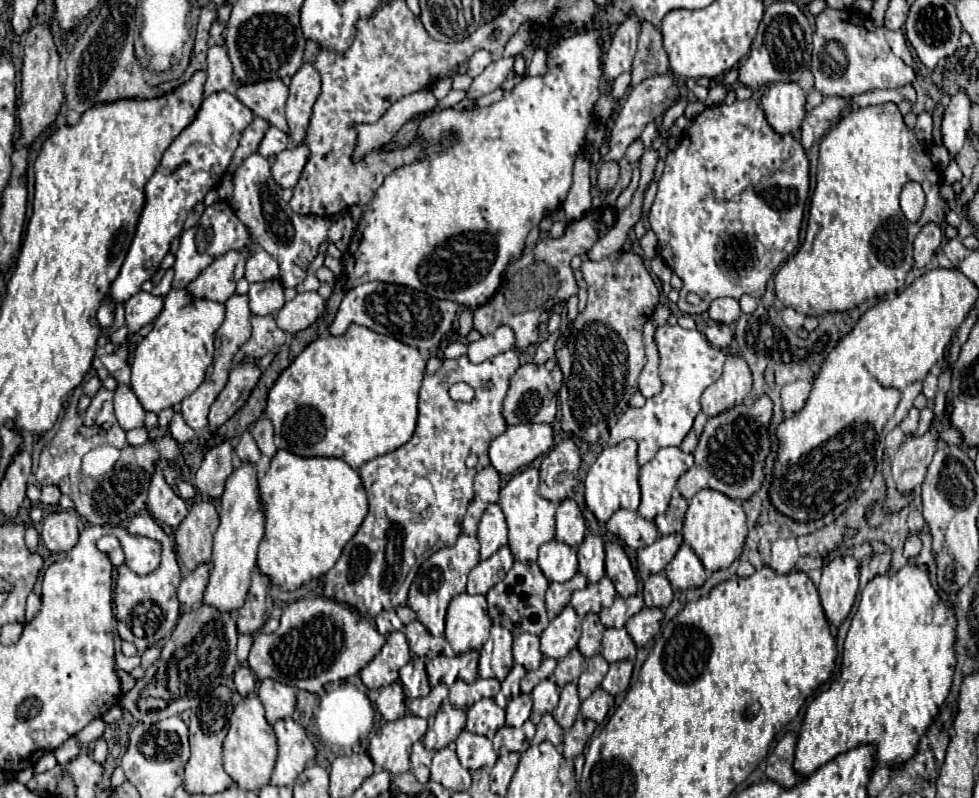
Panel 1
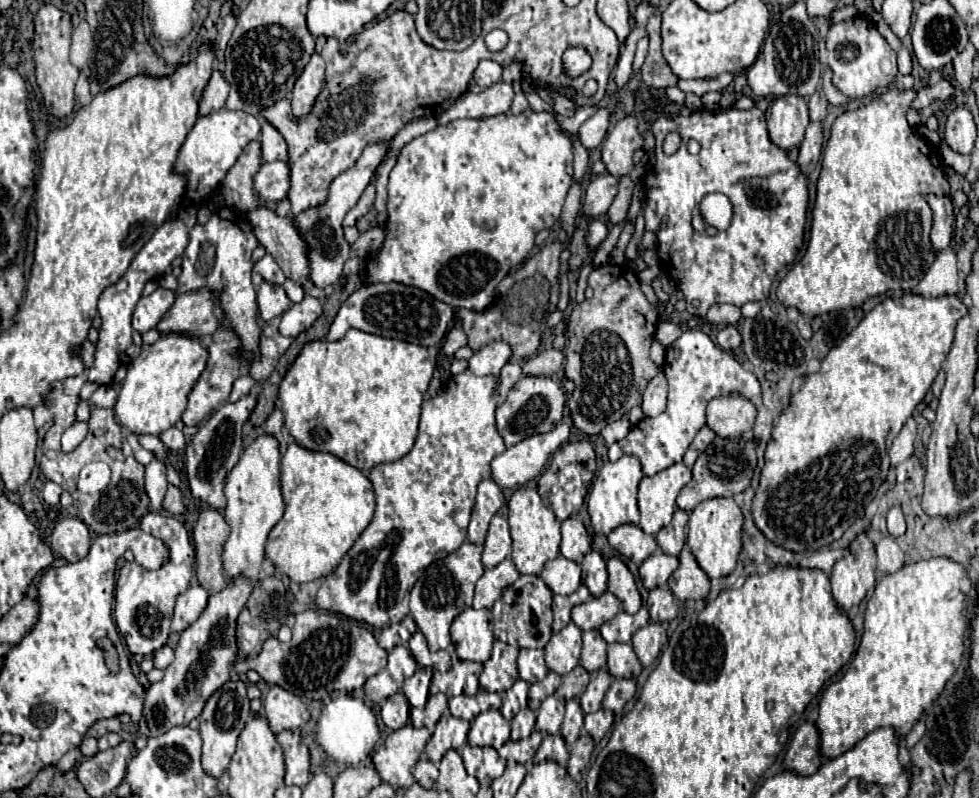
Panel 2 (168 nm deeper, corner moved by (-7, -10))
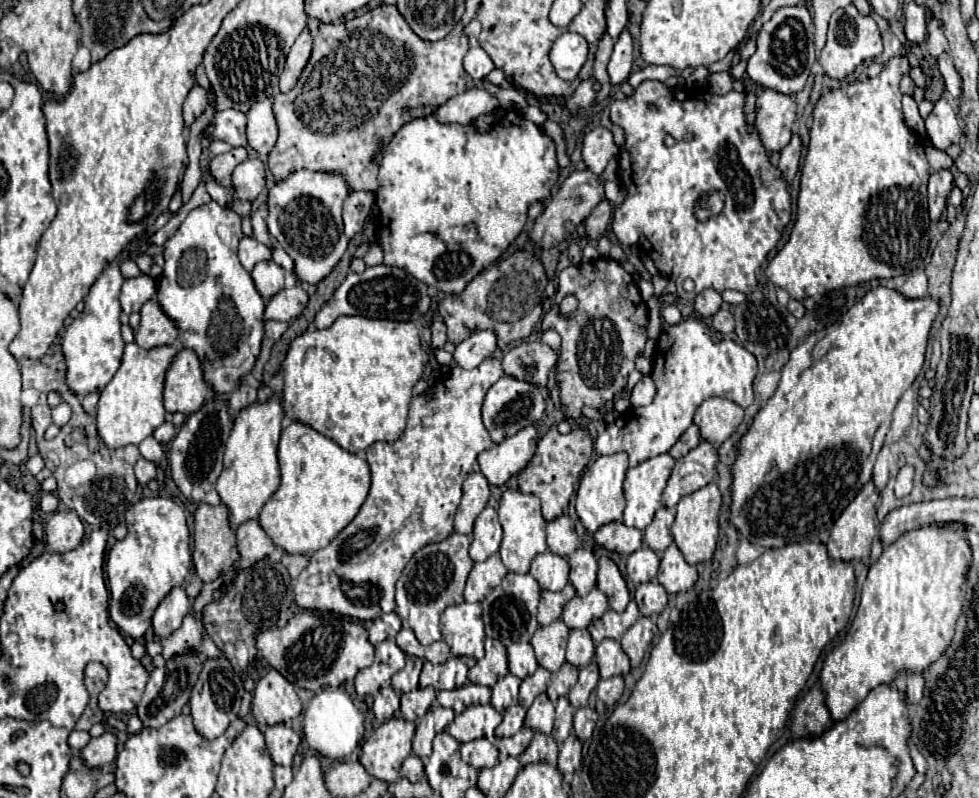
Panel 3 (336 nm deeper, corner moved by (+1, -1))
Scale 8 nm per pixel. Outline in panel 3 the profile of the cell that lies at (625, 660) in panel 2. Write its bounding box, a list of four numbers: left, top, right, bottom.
[595,639,629,679]

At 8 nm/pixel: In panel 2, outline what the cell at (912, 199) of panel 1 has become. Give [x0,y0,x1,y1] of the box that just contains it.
[925,194,953,252]

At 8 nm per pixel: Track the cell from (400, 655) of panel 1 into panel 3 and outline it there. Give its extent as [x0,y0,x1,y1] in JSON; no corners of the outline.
[355,639,405,695]

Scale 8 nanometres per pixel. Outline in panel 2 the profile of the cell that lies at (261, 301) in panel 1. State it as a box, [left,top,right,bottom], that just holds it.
[257,284,291,322]

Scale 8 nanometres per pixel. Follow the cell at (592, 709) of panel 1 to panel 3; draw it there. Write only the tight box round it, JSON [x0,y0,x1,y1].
[573,707,597,741]

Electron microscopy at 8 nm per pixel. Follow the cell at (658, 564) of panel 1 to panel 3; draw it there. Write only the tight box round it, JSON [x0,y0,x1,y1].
[627,547,659,583]

